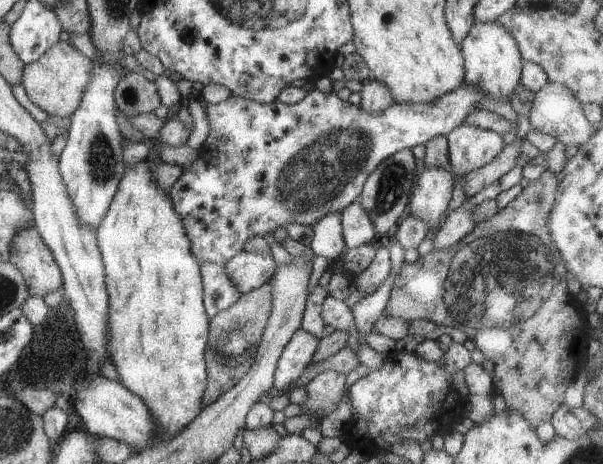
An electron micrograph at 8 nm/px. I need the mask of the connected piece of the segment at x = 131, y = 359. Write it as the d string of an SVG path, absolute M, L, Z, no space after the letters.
M146 159L140 161L135 168L126 167L122 178L120 179L118 190L106 211L106 216L97 226L97 241L101 250L102 260L105 266L105 285L107 288L108 299L108 316L107 316L107 347L109 350L110 361L117 370L119 381L133 392L148 407L151 418L155 421L155 440L152 445L165 443L178 436L186 426L190 424L202 412L202 397L208 386L208 373L205 363L205 350L209 348L209 316L206 314L203 301L203 282L199 260L192 256L190 252L190 239L187 237L182 217L174 210L174 205L167 195L167 191L161 189L151 177L149 168L154 162L148 162Z

